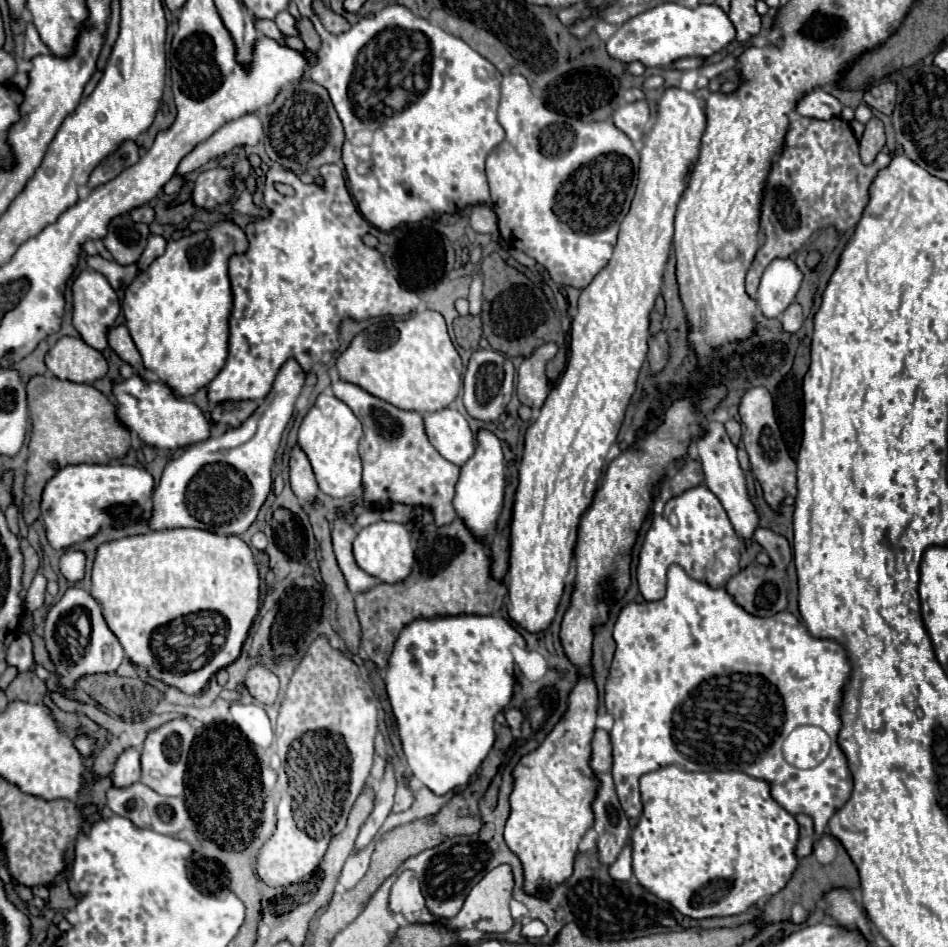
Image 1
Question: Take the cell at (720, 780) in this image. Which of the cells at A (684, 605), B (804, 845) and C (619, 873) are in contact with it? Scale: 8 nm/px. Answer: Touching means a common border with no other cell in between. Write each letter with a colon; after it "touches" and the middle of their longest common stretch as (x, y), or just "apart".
A: touches (711, 771)
B: touches (798, 838)
C: touches (630, 860)

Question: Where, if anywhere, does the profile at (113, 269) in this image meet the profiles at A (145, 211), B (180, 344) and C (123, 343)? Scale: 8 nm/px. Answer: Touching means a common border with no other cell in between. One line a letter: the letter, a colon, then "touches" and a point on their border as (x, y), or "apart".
A: apart
B: touches (130, 283)
C: apart

